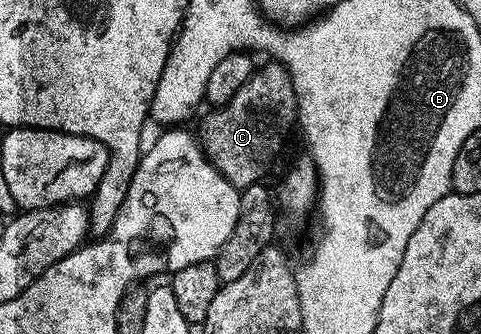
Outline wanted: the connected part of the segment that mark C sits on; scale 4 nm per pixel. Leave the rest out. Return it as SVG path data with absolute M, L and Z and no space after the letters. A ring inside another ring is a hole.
M270 60L267 66L259 65L250 79L223 106L211 109L211 114L202 118L202 123L196 129L196 137L202 143L202 151L232 185L239 188L251 186L265 179L266 169L274 162L274 157L282 150L282 134L295 125L298 117L298 97L294 94L294 85L285 65L278 60Z

